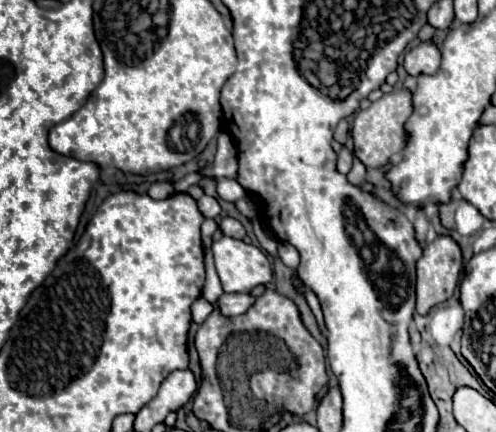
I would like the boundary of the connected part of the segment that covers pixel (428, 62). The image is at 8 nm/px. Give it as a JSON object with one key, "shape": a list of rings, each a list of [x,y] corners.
{"shape":[[[421,41],[405,55],[405,69],[413,77],[421,73],[433,75],[439,69],[439,63],[441,63],[441,53],[433,41],[427,41],[427,43]]]}

